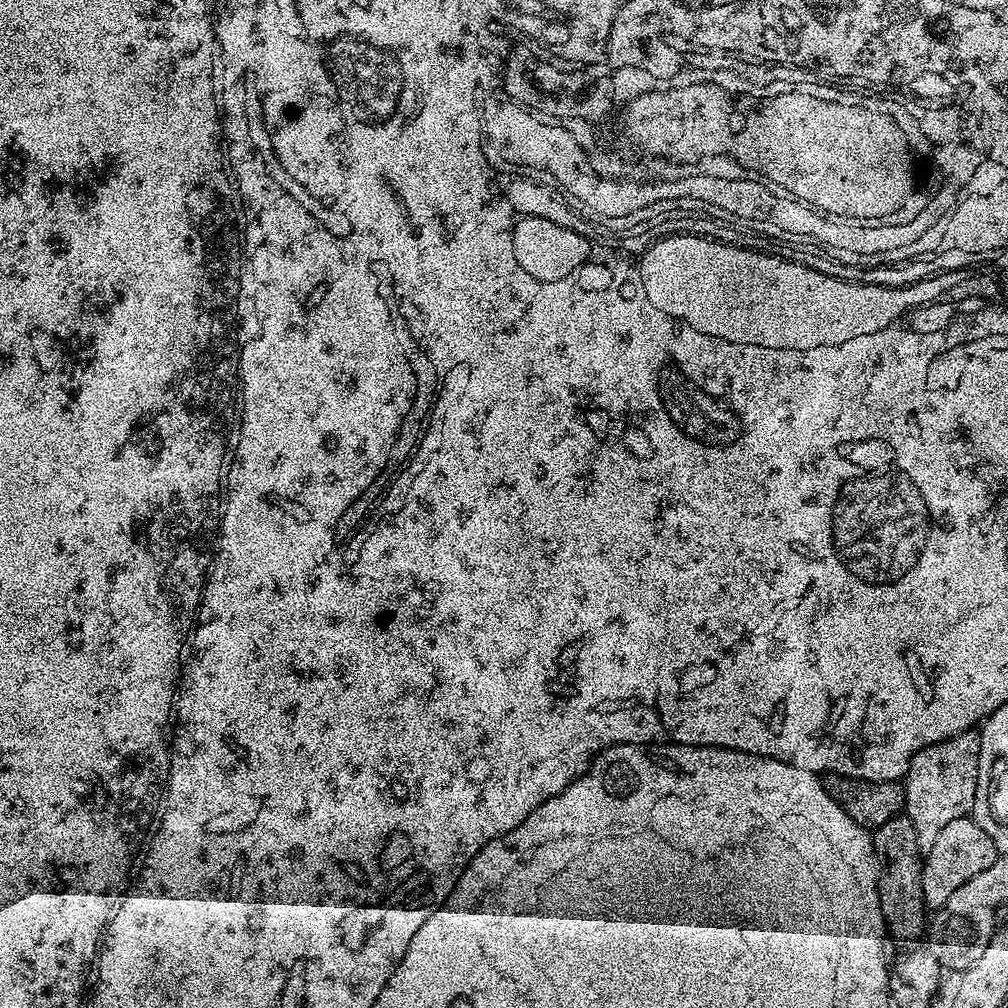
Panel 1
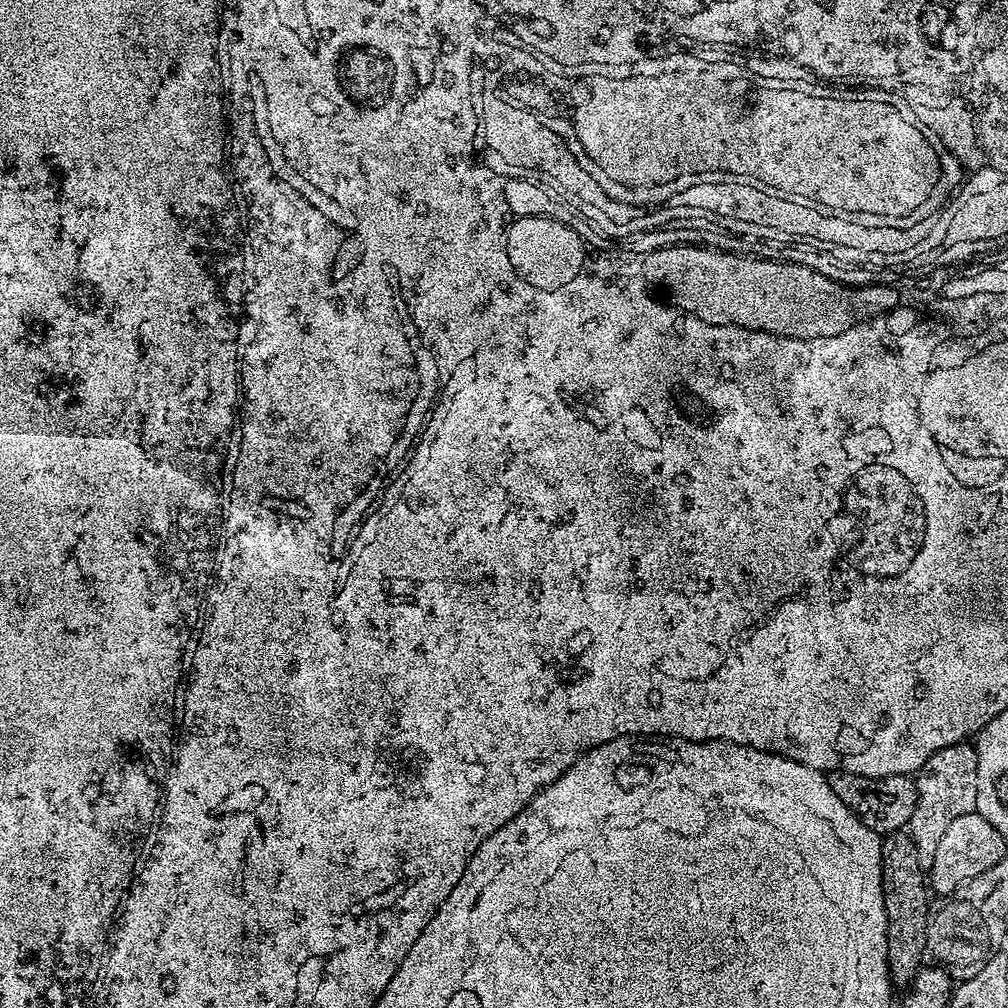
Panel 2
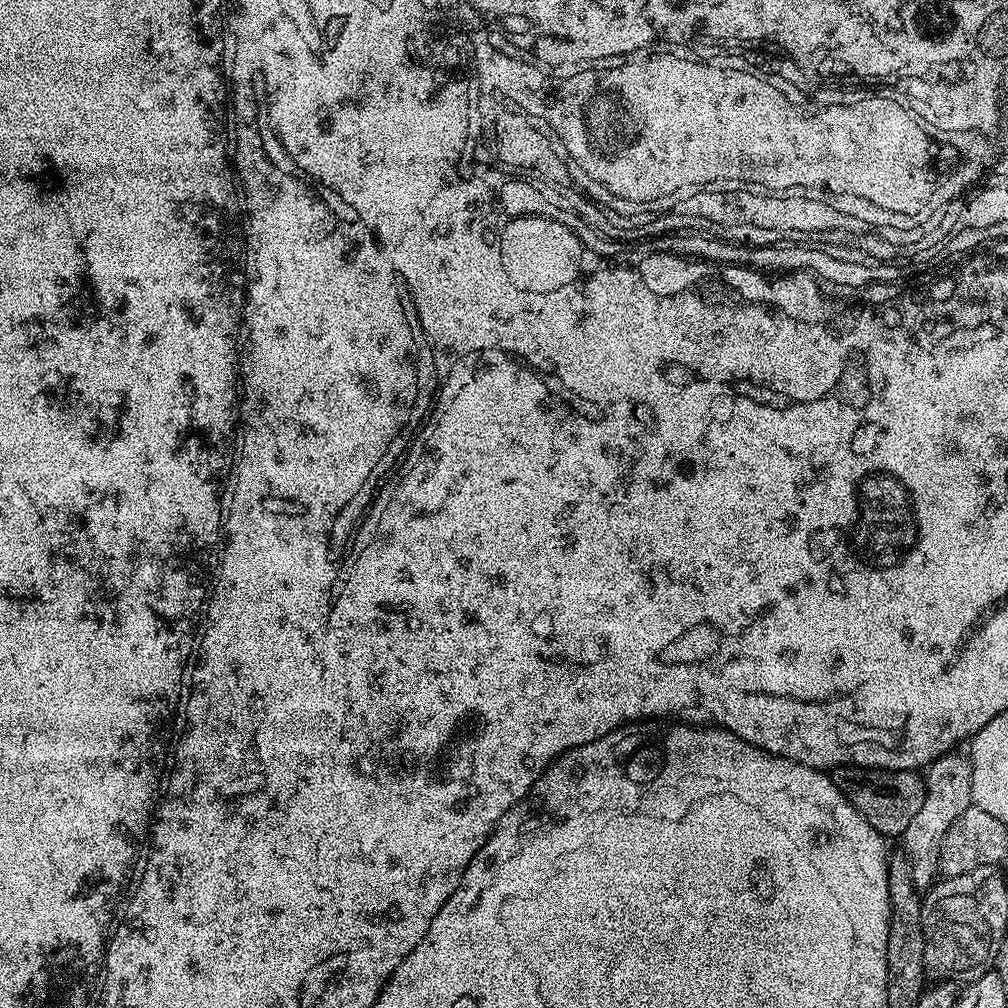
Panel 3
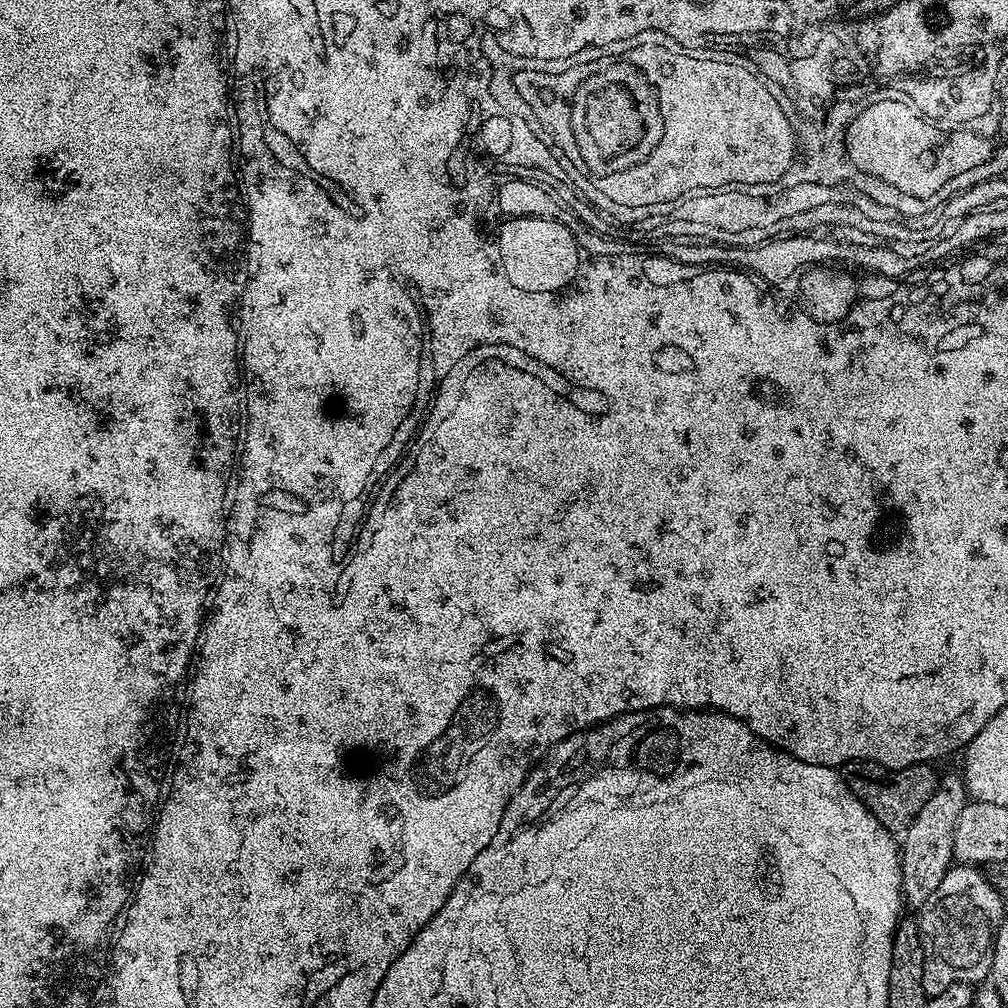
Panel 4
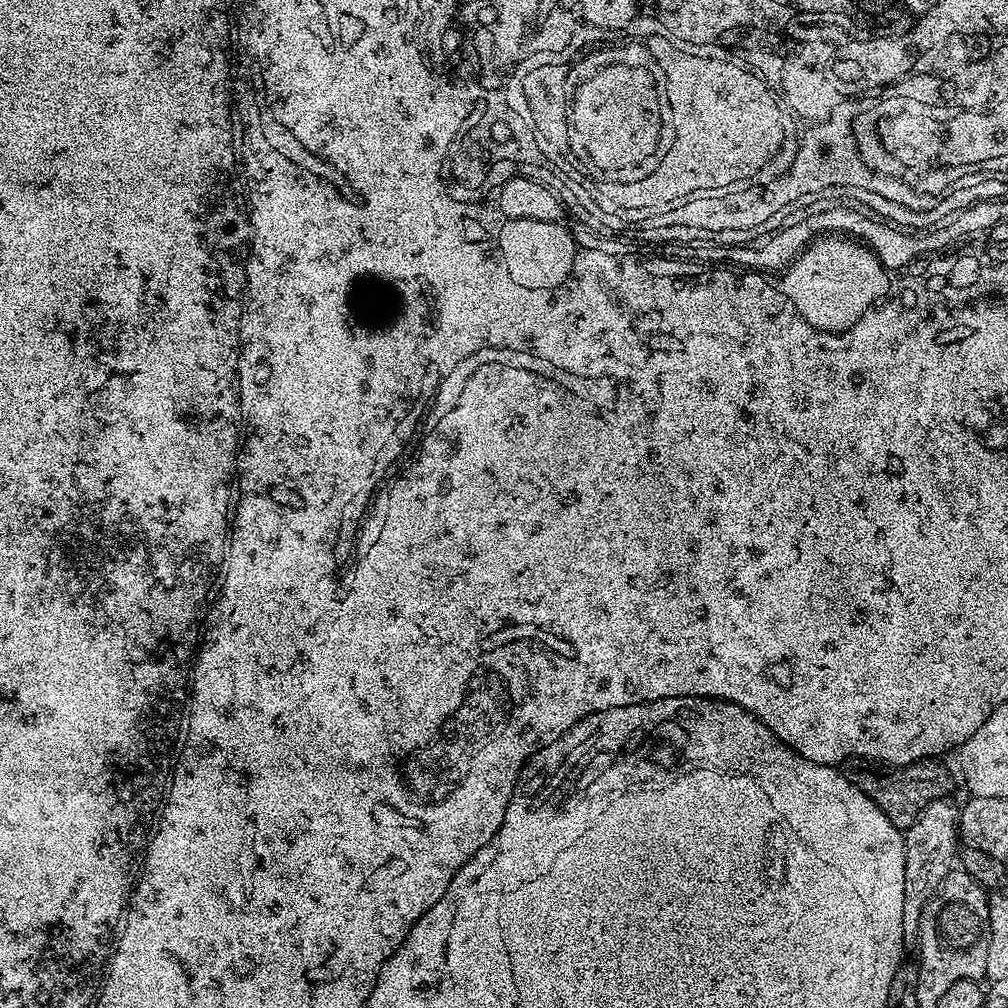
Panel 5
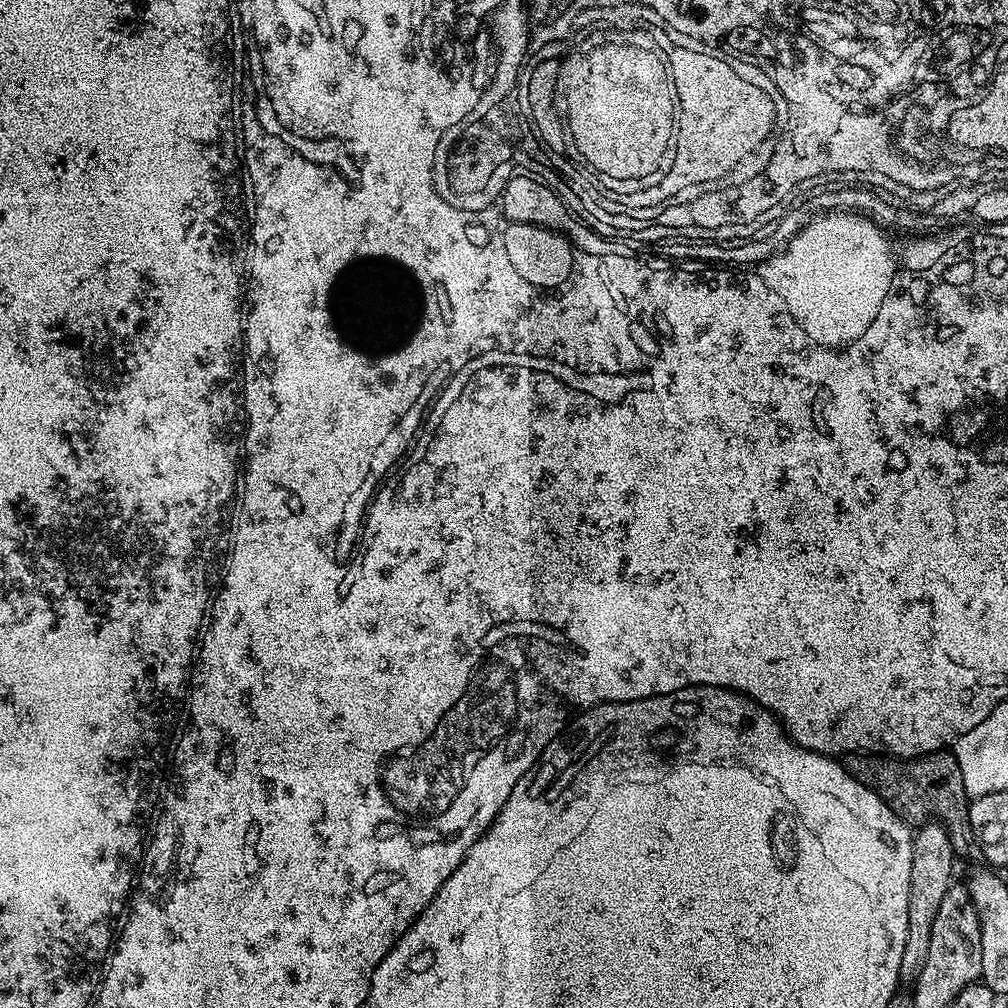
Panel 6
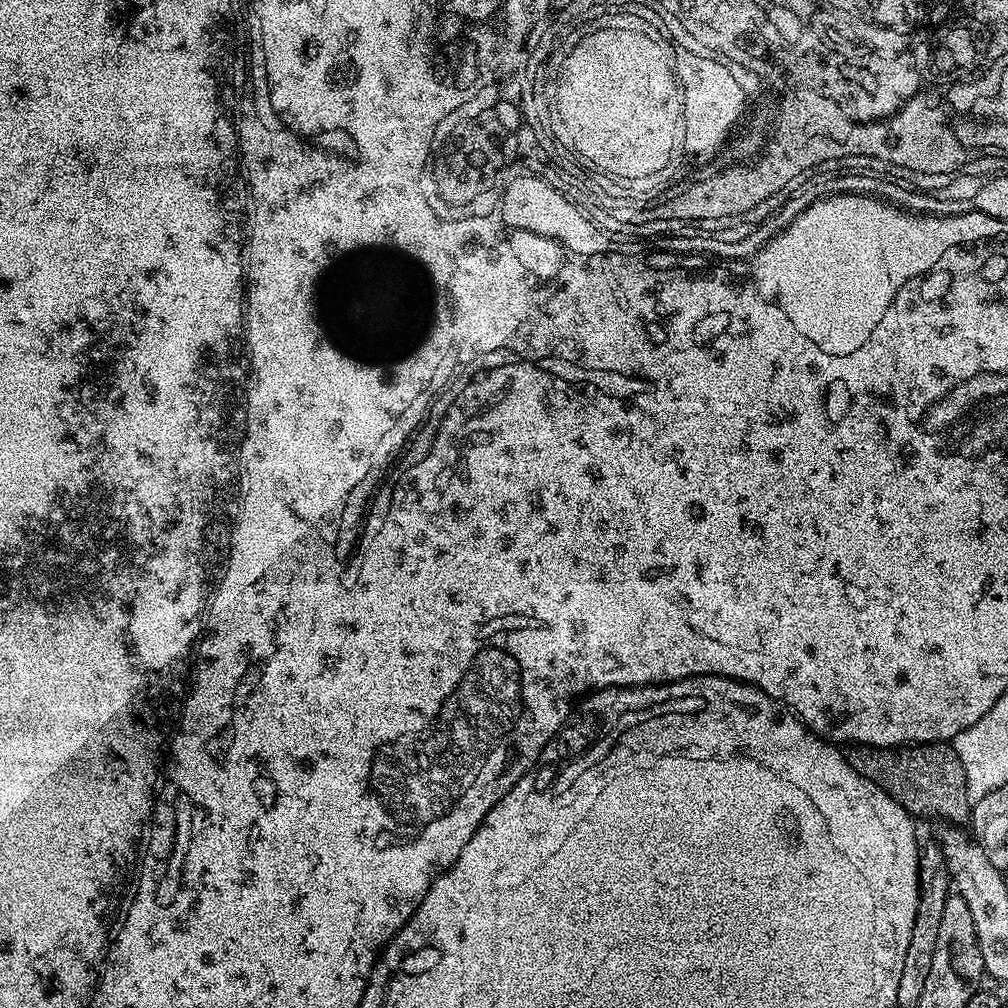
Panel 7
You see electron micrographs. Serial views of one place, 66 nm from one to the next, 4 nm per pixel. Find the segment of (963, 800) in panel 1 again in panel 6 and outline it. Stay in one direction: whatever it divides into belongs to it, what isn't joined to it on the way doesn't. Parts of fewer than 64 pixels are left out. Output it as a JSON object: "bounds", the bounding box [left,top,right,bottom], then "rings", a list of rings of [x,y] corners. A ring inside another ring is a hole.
{"bounds":[900,822,954,985],"rings":[[[924,822],[915,829],[910,840],[910,863],[908,866],[908,909],[906,910],[906,946],[900,951],[902,966],[900,979],[905,985],[915,985],[920,976],[922,966],[926,966],[926,954],[930,954],[930,934],[934,926],[934,914],[938,914],[938,906],[946,890],[954,883],[952,876],[952,840],[948,829],[939,822]]]}

